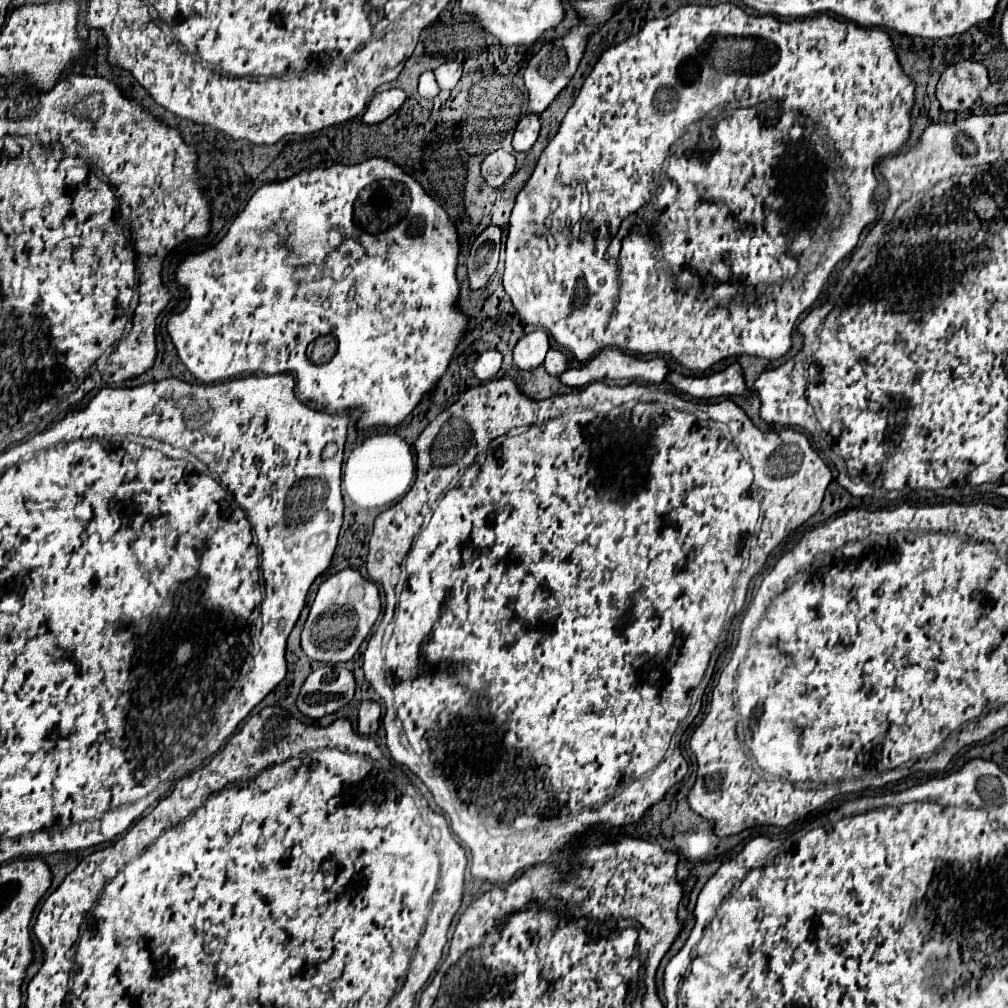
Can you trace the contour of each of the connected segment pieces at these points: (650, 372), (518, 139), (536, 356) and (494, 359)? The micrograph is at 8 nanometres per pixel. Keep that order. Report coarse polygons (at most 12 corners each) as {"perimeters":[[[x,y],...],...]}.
{"perimeters":[[[603,349],[559,379],[585,387],[605,379],[661,383],[665,359]],[[525,115],[515,129],[513,149],[529,151],[539,135],[539,117]],[[537,329],[515,345],[513,361],[537,369],[549,351],[547,333]],[[485,351],[473,373],[479,381],[489,381],[499,373],[503,355]]]}

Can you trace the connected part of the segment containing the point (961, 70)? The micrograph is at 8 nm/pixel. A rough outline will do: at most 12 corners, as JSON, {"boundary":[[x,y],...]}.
{"boundary":[[959,61],[937,83],[943,111],[965,113],[989,85],[985,65]]}

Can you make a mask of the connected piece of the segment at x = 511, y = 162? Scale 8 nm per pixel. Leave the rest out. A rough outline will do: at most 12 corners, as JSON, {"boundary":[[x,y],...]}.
{"boundary":[[503,149],[481,161],[481,175],[501,187],[515,171],[515,157]]}

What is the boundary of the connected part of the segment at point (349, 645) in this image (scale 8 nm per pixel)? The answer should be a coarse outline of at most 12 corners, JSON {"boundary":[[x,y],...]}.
{"boundary":[[357,569],[325,579],[301,631],[323,663],[349,661],[381,611]]}

